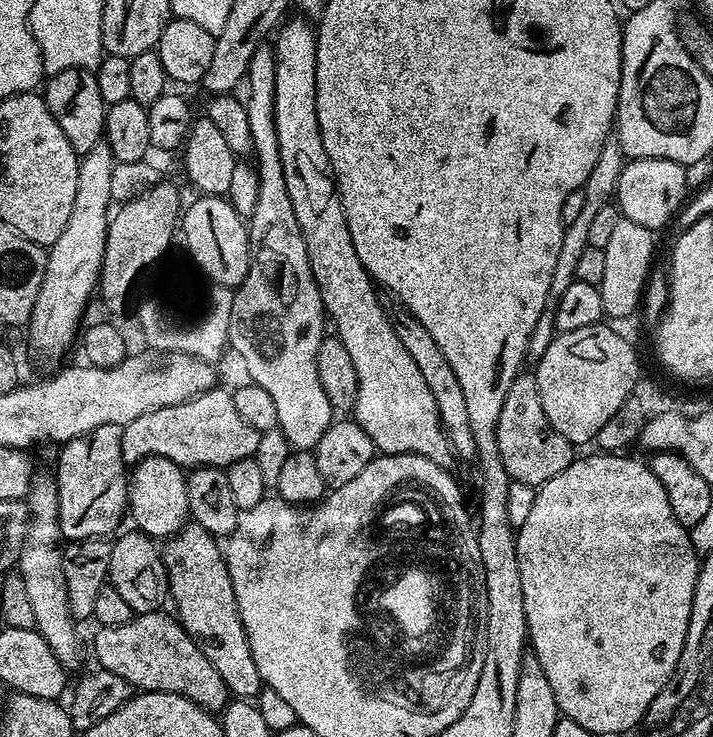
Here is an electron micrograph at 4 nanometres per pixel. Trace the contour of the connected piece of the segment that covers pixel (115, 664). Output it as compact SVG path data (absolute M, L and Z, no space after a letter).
M167 611L141 612L133 615L131 620L124 625L103 625L95 630L96 637L92 640L92 652L96 655L96 664L101 668L110 670L110 674L118 674L133 689L141 692L173 692L190 698L198 706L202 706L213 714L223 713L224 707L230 702L230 693L226 682L222 682L218 670L210 666L210 658L202 654L202 650L196 645L188 631L180 625L179 619Z

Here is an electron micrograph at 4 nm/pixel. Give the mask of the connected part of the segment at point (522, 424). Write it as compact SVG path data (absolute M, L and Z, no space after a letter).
M535 375L516 376L506 394L506 402L502 402L502 414L498 414L498 454L502 454L502 466L506 466L509 477L533 486L545 484L572 464L572 452L574 445L550 426L550 418L542 410Z

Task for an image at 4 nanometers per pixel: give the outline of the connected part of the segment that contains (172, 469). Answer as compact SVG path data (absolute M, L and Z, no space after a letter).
M147 456L141 464L135 465L130 472L128 485L128 502L130 505L130 520L137 529L153 538L175 536L189 519L188 499L186 498L186 472L179 464L170 462L161 456Z

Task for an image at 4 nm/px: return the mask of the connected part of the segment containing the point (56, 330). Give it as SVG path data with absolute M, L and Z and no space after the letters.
M102 138L85 156L79 157L79 162L74 210L70 210L66 230L62 230L58 242L47 249L48 261L46 274L42 278L42 290L38 290L38 298L34 298L32 318L26 325L28 340L40 356L60 356L72 343L77 343L82 328L80 319L88 308L88 299L94 296L100 282L110 209L113 207L112 179L116 176L118 165L110 146Z

